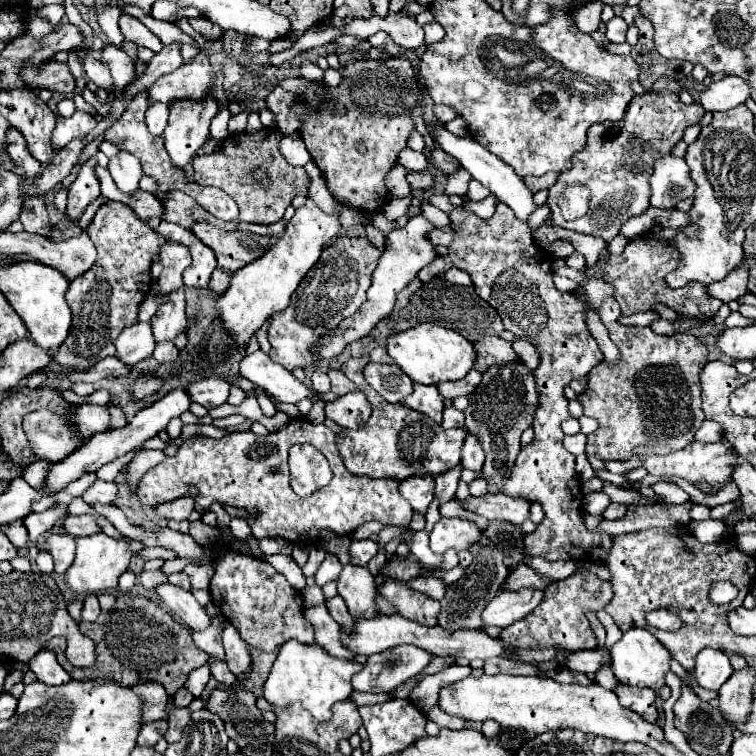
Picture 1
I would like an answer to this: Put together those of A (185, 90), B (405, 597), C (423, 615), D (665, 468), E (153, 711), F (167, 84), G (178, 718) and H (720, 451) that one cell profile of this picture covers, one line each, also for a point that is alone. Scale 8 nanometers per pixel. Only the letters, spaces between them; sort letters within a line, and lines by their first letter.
A F
B C
D H
E
G

